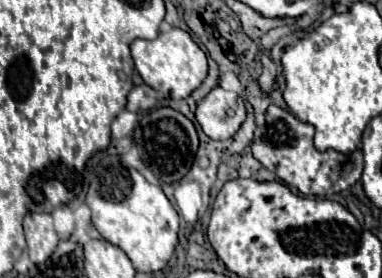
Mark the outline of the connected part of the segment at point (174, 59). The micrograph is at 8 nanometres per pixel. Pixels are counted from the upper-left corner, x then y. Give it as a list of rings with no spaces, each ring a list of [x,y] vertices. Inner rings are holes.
[[[173,27],[165,33],[159,33],[157,39],[135,39],[131,43],[131,57],[135,61],[135,69],[141,79],[163,97],[173,101],[189,97],[205,79],[207,75],[207,57],[201,47],[191,39],[191,35],[183,29]]]

